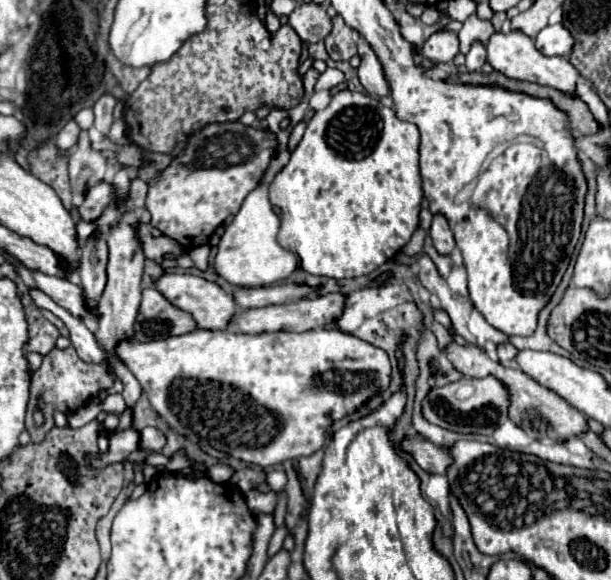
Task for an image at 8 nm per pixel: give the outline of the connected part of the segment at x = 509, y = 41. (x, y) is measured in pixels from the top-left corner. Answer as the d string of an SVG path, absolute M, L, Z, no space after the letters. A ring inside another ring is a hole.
M509 31L509 33L493 33L487 41L487 63L495 69L495 71L501 71L505 73L507 77L513 77L513 79L521 79L521 81L531 81L531 83L539 83L539 85L549 85L553 89L559 89L563 93L569 93L573 95L575 91L575 83L577 79L581 77L577 73L577 69L569 63L569 59L563 59L563 57L547 57L547 55L541 55L541 51L535 49L533 45L533 39L527 37L525 33L521 31Z

